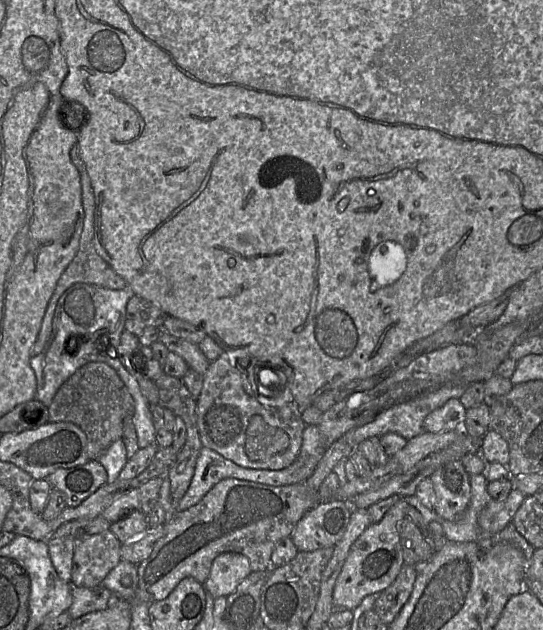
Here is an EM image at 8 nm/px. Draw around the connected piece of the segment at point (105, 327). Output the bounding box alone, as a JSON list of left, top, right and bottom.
[30,283,156,448]

